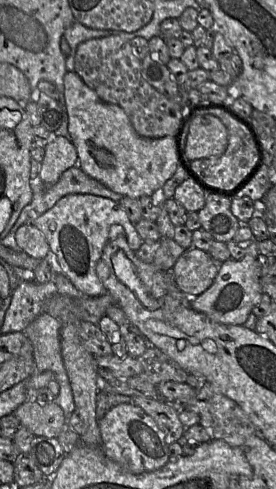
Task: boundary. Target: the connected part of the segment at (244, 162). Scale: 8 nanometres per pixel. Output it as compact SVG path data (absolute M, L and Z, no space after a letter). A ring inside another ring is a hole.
M212 108L207 111L207 114L218 117L225 125L228 132L228 146L226 151L220 156L190 161L189 170L207 185L225 190L233 190L247 178L259 162L259 153L256 143L249 130L224 111Z

